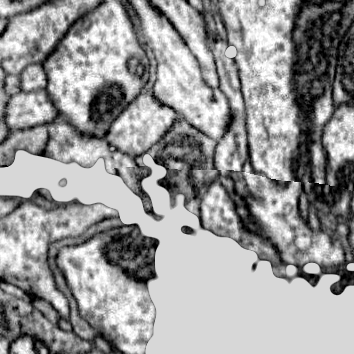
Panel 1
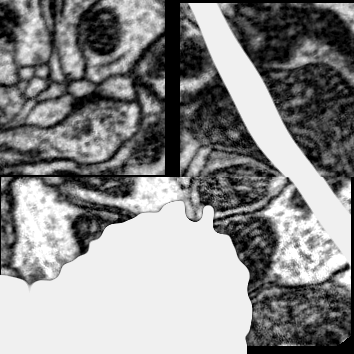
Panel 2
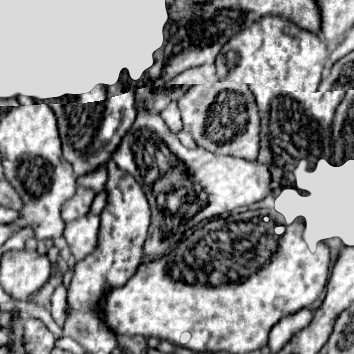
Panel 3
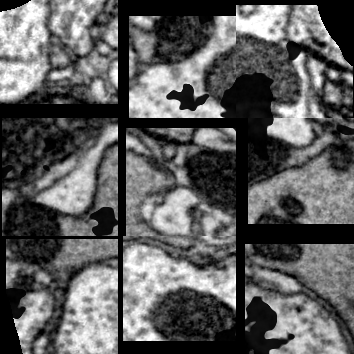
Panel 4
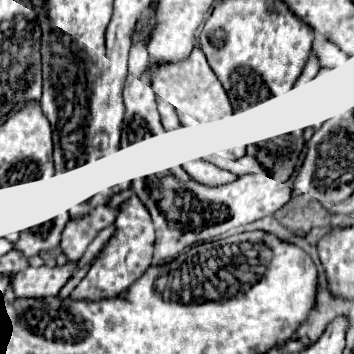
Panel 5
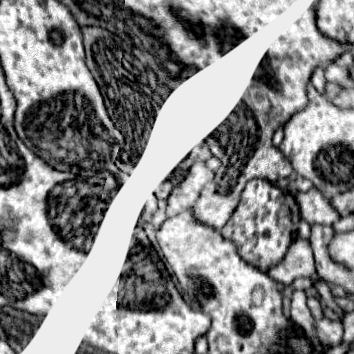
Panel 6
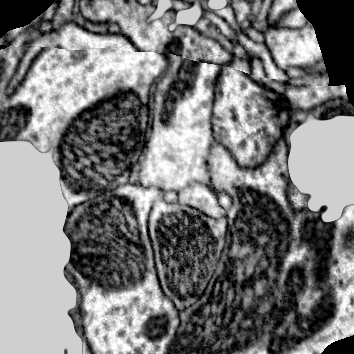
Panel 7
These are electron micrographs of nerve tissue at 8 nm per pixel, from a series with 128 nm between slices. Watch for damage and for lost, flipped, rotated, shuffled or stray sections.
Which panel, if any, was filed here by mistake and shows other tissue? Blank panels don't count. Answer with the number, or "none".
4

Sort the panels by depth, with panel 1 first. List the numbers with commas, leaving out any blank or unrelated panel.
1, 5, 3, 2, 7, 6

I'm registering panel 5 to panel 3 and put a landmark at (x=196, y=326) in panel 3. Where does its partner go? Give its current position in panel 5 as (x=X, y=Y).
(x=199, y=342)

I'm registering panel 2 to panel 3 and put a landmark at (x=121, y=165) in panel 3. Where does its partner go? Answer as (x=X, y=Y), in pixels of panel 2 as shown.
(x=133, y=115)

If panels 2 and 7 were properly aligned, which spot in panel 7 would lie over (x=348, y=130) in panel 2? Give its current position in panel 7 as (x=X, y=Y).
(x=235, y=333)

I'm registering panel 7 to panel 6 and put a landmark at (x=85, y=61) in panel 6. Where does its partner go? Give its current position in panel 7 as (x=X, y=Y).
(x=158, y=293)

